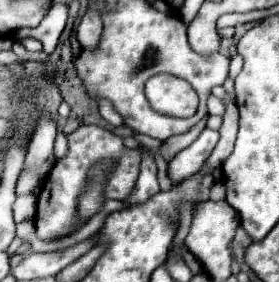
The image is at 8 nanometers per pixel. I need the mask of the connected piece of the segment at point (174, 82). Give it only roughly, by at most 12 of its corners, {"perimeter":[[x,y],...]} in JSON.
{"perimeter":[[172,74],[146,82],[154,110],[176,118],[192,116],[196,92]]}

